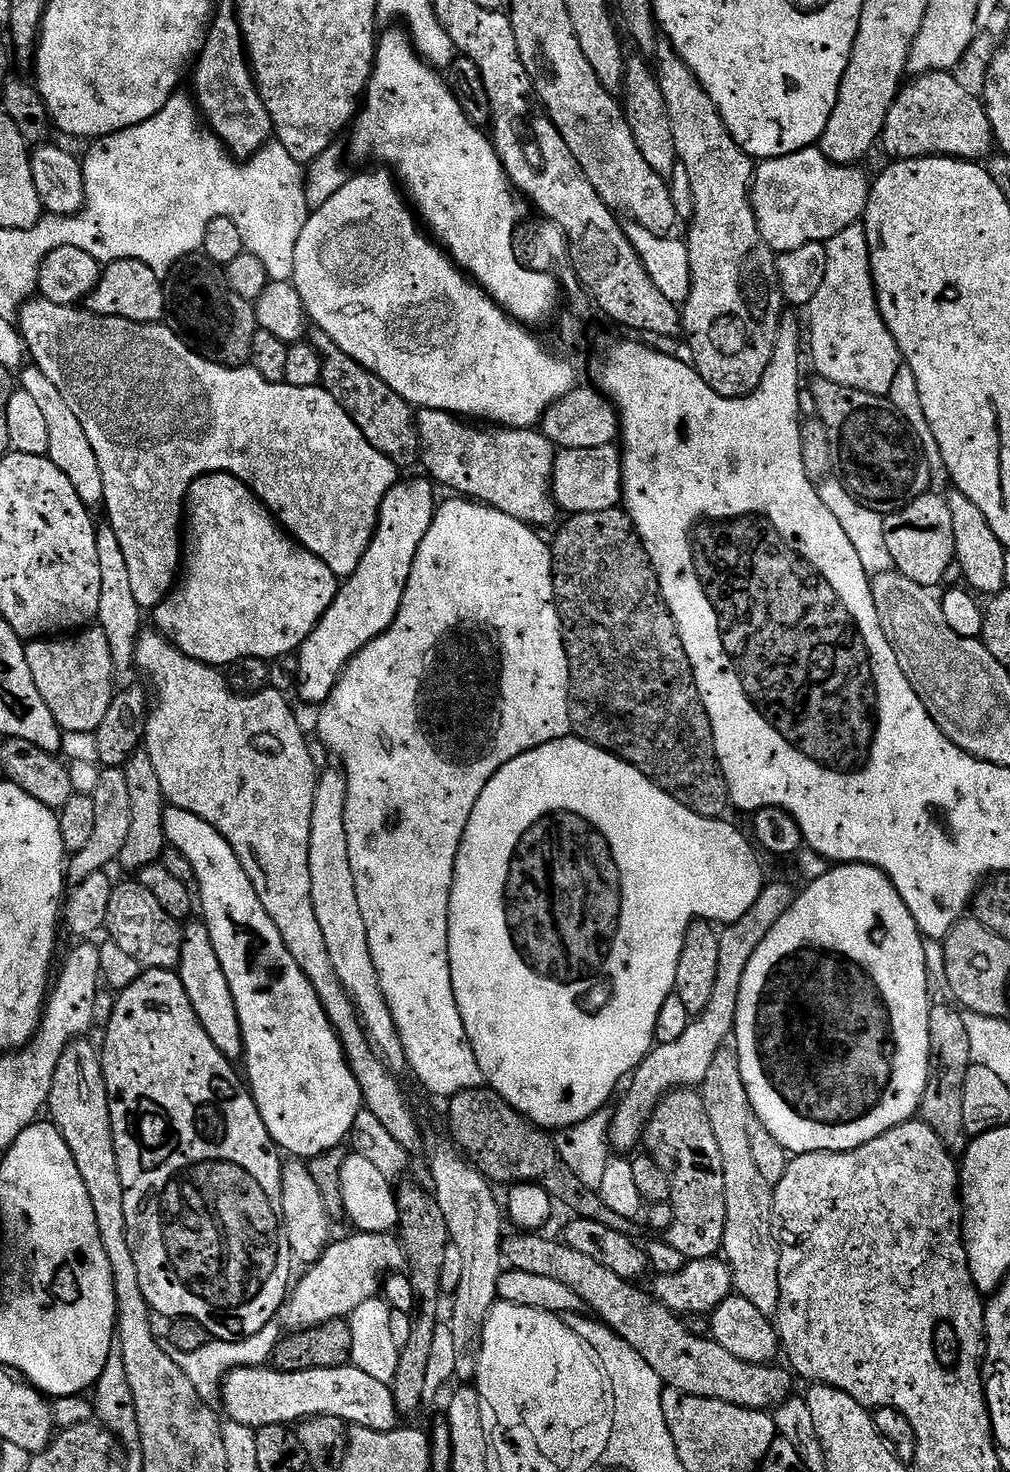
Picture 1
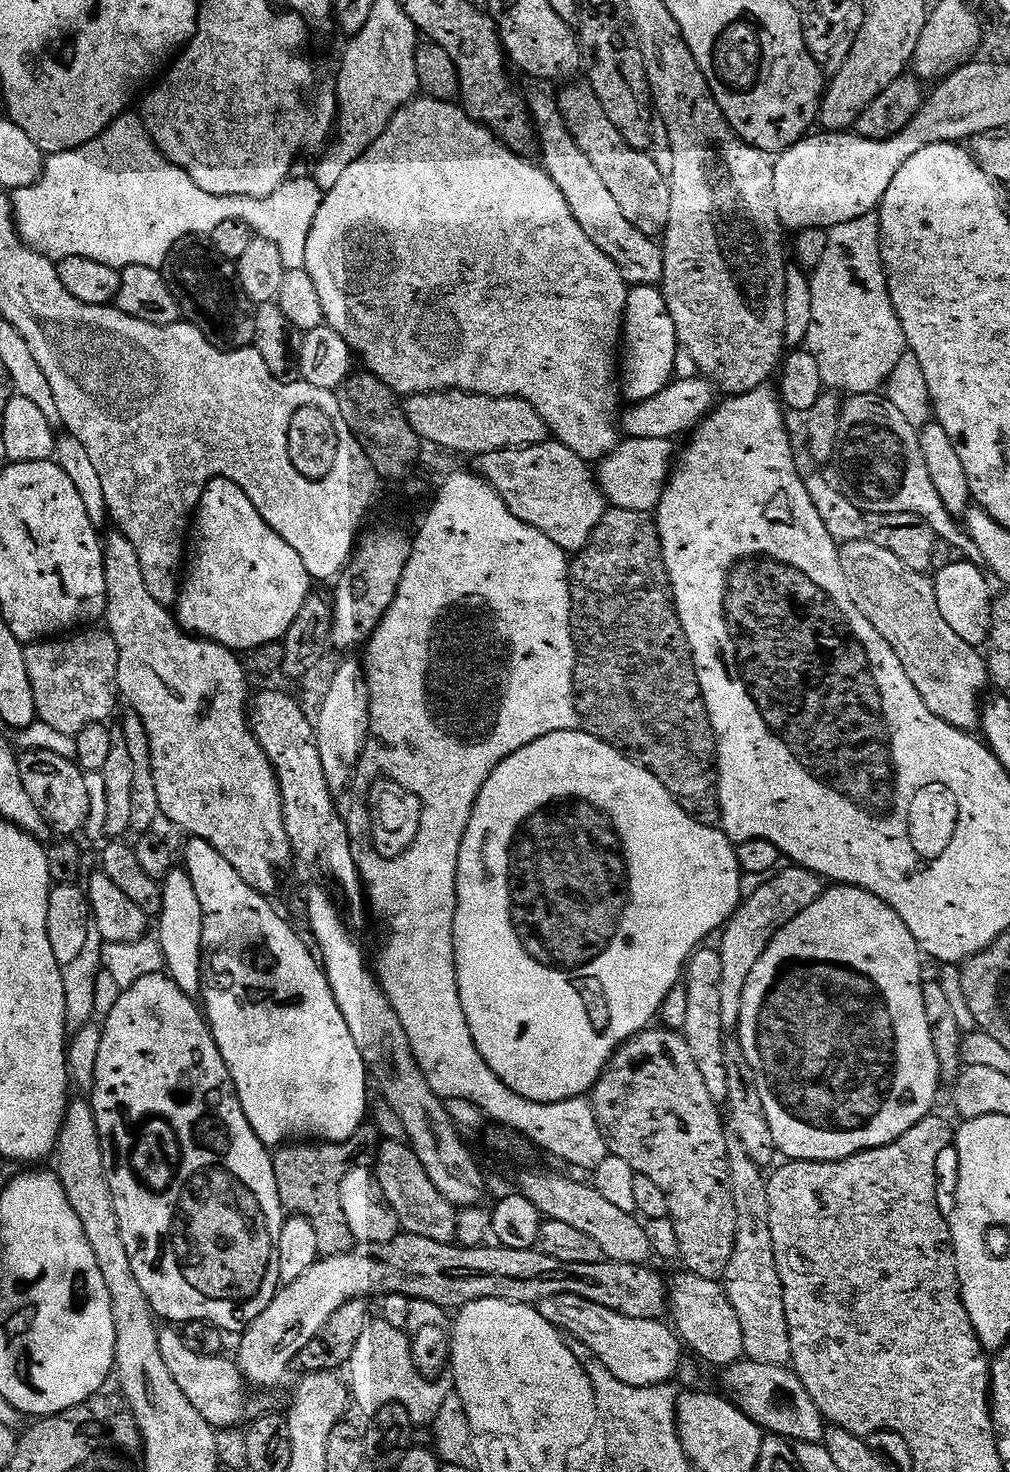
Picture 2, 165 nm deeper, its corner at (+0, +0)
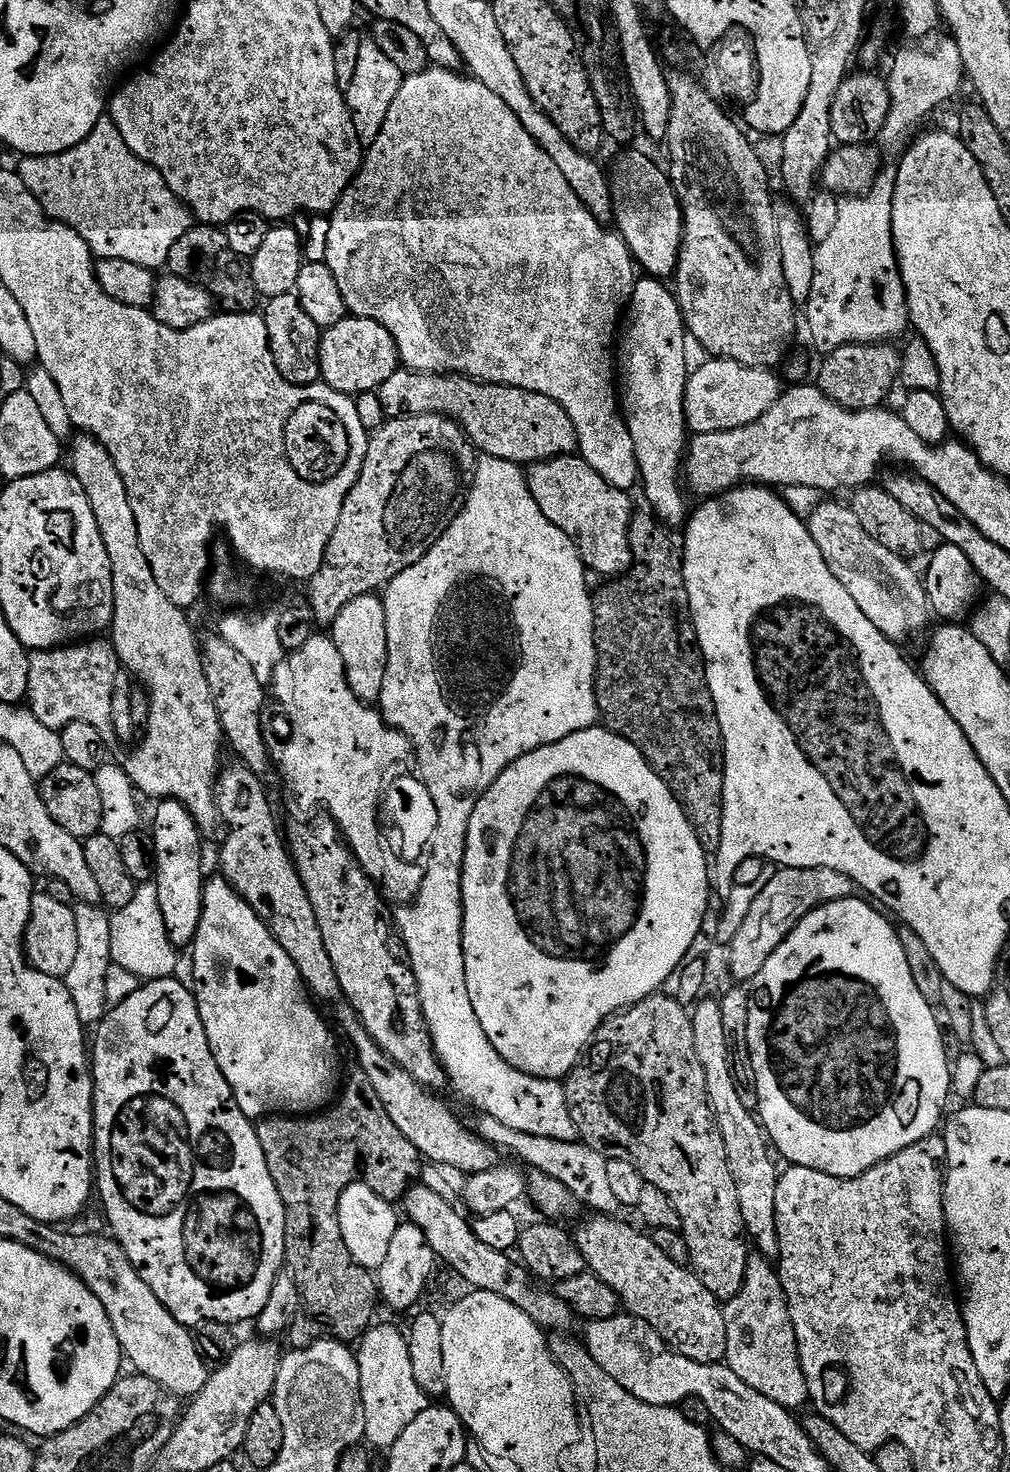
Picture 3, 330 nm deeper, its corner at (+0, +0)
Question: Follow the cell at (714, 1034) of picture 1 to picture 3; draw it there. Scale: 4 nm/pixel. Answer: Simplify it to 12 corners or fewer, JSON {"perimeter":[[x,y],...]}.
{"perimeter":[[781,867],[726,948],[751,982],[815,908],[851,900],[838,870]]}

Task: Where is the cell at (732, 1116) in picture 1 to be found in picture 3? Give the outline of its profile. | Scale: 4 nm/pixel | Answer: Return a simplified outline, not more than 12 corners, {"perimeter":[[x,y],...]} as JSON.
{"perimeter":[[749,1255],[727,1368],[797,1410],[808,1387],[777,1265]]}

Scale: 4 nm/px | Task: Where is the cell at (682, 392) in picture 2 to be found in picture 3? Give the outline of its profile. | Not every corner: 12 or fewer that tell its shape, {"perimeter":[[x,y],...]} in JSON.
{"perimeter":[[710,358],[689,375],[693,433],[738,430],[778,402],[775,371]]}

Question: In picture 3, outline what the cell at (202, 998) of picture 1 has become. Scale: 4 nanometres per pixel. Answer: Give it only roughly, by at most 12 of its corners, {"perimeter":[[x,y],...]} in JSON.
{"perimeter":[[177,800],[155,805],[158,906],[178,950],[196,939],[202,833]]}

